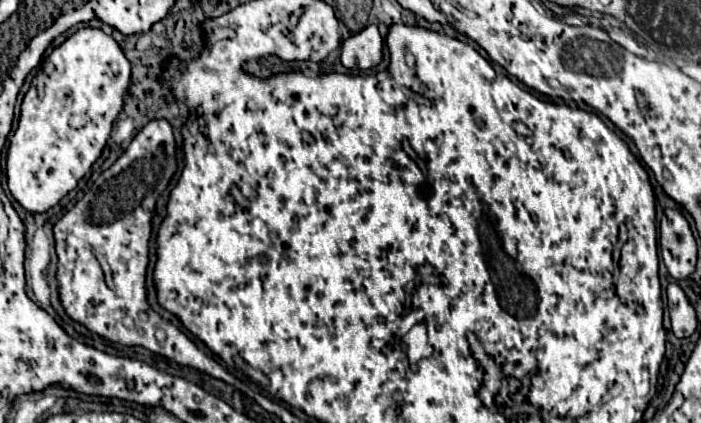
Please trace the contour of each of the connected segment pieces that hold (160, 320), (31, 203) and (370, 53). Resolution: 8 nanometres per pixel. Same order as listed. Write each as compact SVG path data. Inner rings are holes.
M165 118L151 120L139 130L123 156L109 170L105 170L91 190L55 224L53 232L59 256L59 298L65 306L65 312L73 320L85 324L99 336L125 346L143 346L155 354L175 360L177 364L197 368L249 394L249 386L245 382L229 374L219 362L197 348L197 344L189 340L177 326L149 306L147 266L151 224L157 196L169 186L175 172L177 160L173 126ZM101 258L105 258L109 264L113 288L107 284ZM141 312L147 314L145 322L139 318ZM129 320L133 320L133 326Z
M79 28L61 46L53 48L51 56L43 62L41 74L31 82L29 92L21 104L19 126L9 140L7 150L7 186L11 196L31 214L51 210L65 198L81 178L91 170L95 160L101 156L115 114L125 106L127 86L131 82L131 64L125 58L121 46L99 28Z
M369 25L359 34L347 38L341 46L341 64L347 70L371 70L383 60L384 40L378 27Z

